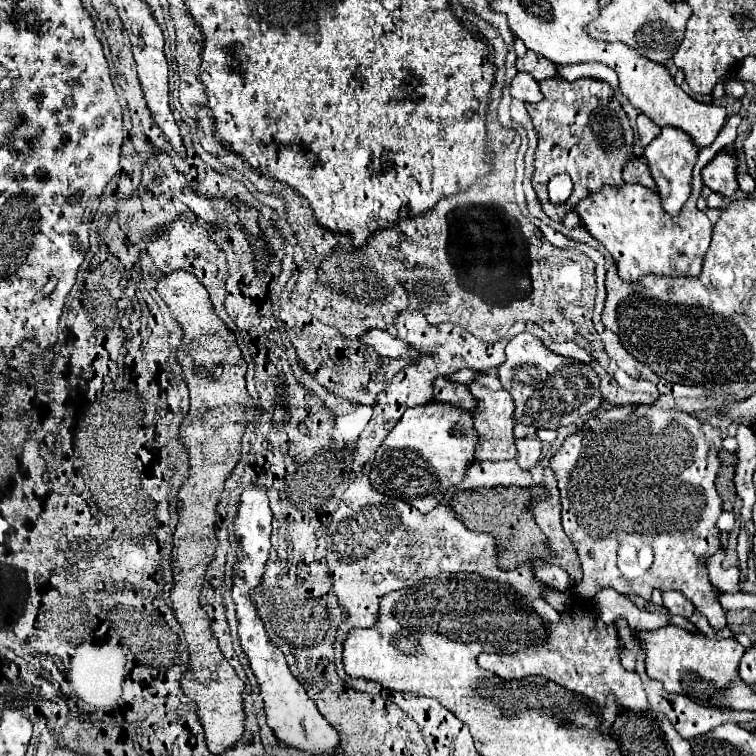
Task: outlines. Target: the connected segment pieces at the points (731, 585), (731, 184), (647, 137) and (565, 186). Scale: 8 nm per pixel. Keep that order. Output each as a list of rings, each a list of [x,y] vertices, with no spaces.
[[[720,549],[708,559],[707,568],[710,581],[720,592],[732,594],[740,592],[740,568],[738,566],[732,566],[728,570],[722,570],[721,563],[724,557],[725,551]]]
[[[720,152],[712,158],[712,162],[702,170],[702,182],[712,192],[728,198],[738,190],[736,182],[736,166],[738,158],[728,152]]]
[[[638,114],[636,128],[638,128],[638,136],[640,136],[642,146],[648,146],[660,134],[660,128],[646,114]]]
[[[558,174],[548,182],[548,200],[552,204],[566,204],[572,194],[572,182],[568,174]]]

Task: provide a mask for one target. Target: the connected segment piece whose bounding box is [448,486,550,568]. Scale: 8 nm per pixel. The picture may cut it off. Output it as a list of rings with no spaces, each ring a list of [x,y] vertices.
[[[494,486],[490,488],[480,488],[480,490],[462,490],[456,492],[452,496],[452,500],[448,502],[448,506],[454,510],[456,518],[470,530],[474,532],[486,532],[492,534],[496,538],[496,546],[498,546],[498,560],[502,562],[500,568],[516,568],[522,562],[534,562],[534,560],[550,560],[546,558],[550,548],[548,548],[548,540],[544,536],[544,532],[538,528],[538,524],[532,518],[532,510],[528,506],[532,506],[534,500],[534,490],[532,488],[518,488],[518,486]]]

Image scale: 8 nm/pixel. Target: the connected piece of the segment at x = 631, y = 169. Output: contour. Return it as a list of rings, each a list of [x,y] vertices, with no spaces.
[[[638,158],[630,160],[624,170],[622,170],[622,178],[624,182],[632,182],[632,184],[640,184],[646,186],[650,190],[656,190],[656,182],[652,180],[652,176],[648,174],[648,166],[644,162],[640,162]]]

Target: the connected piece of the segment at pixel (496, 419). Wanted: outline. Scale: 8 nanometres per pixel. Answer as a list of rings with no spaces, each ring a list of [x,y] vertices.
[[[494,370],[476,374],[474,382],[468,384],[468,390],[472,398],[476,400],[476,406],[470,408],[470,414],[474,418],[474,430],[478,434],[478,444],[474,450],[474,460],[512,460],[516,456],[512,426],[514,426],[514,402],[510,394],[500,386],[498,374]]]

